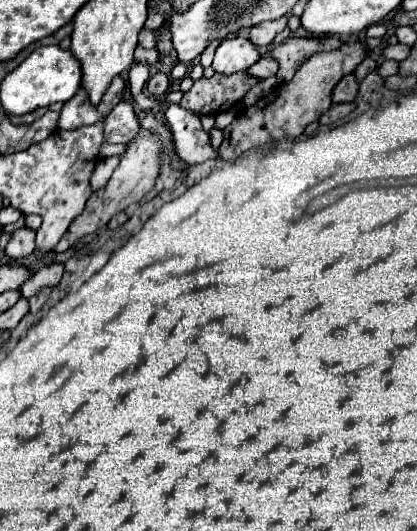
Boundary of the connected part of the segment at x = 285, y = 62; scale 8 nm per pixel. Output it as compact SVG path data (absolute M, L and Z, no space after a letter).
M323 36L323 38L289 38L283 44L271 48L271 58L279 62L279 72L277 78L279 82L289 82L297 68L313 54L325 52L325 50L335 50L343 42L333 38L333 36Z

